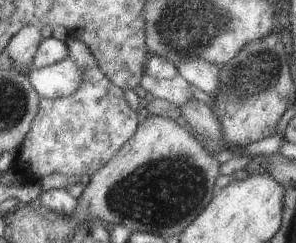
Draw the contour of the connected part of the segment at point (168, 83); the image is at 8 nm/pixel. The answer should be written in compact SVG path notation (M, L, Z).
M144 74L141 86L146 90L149 98L167 99L169 102L177 104L178 107L187 104L193 98L192 84L181 75L170 79L159 79Z

